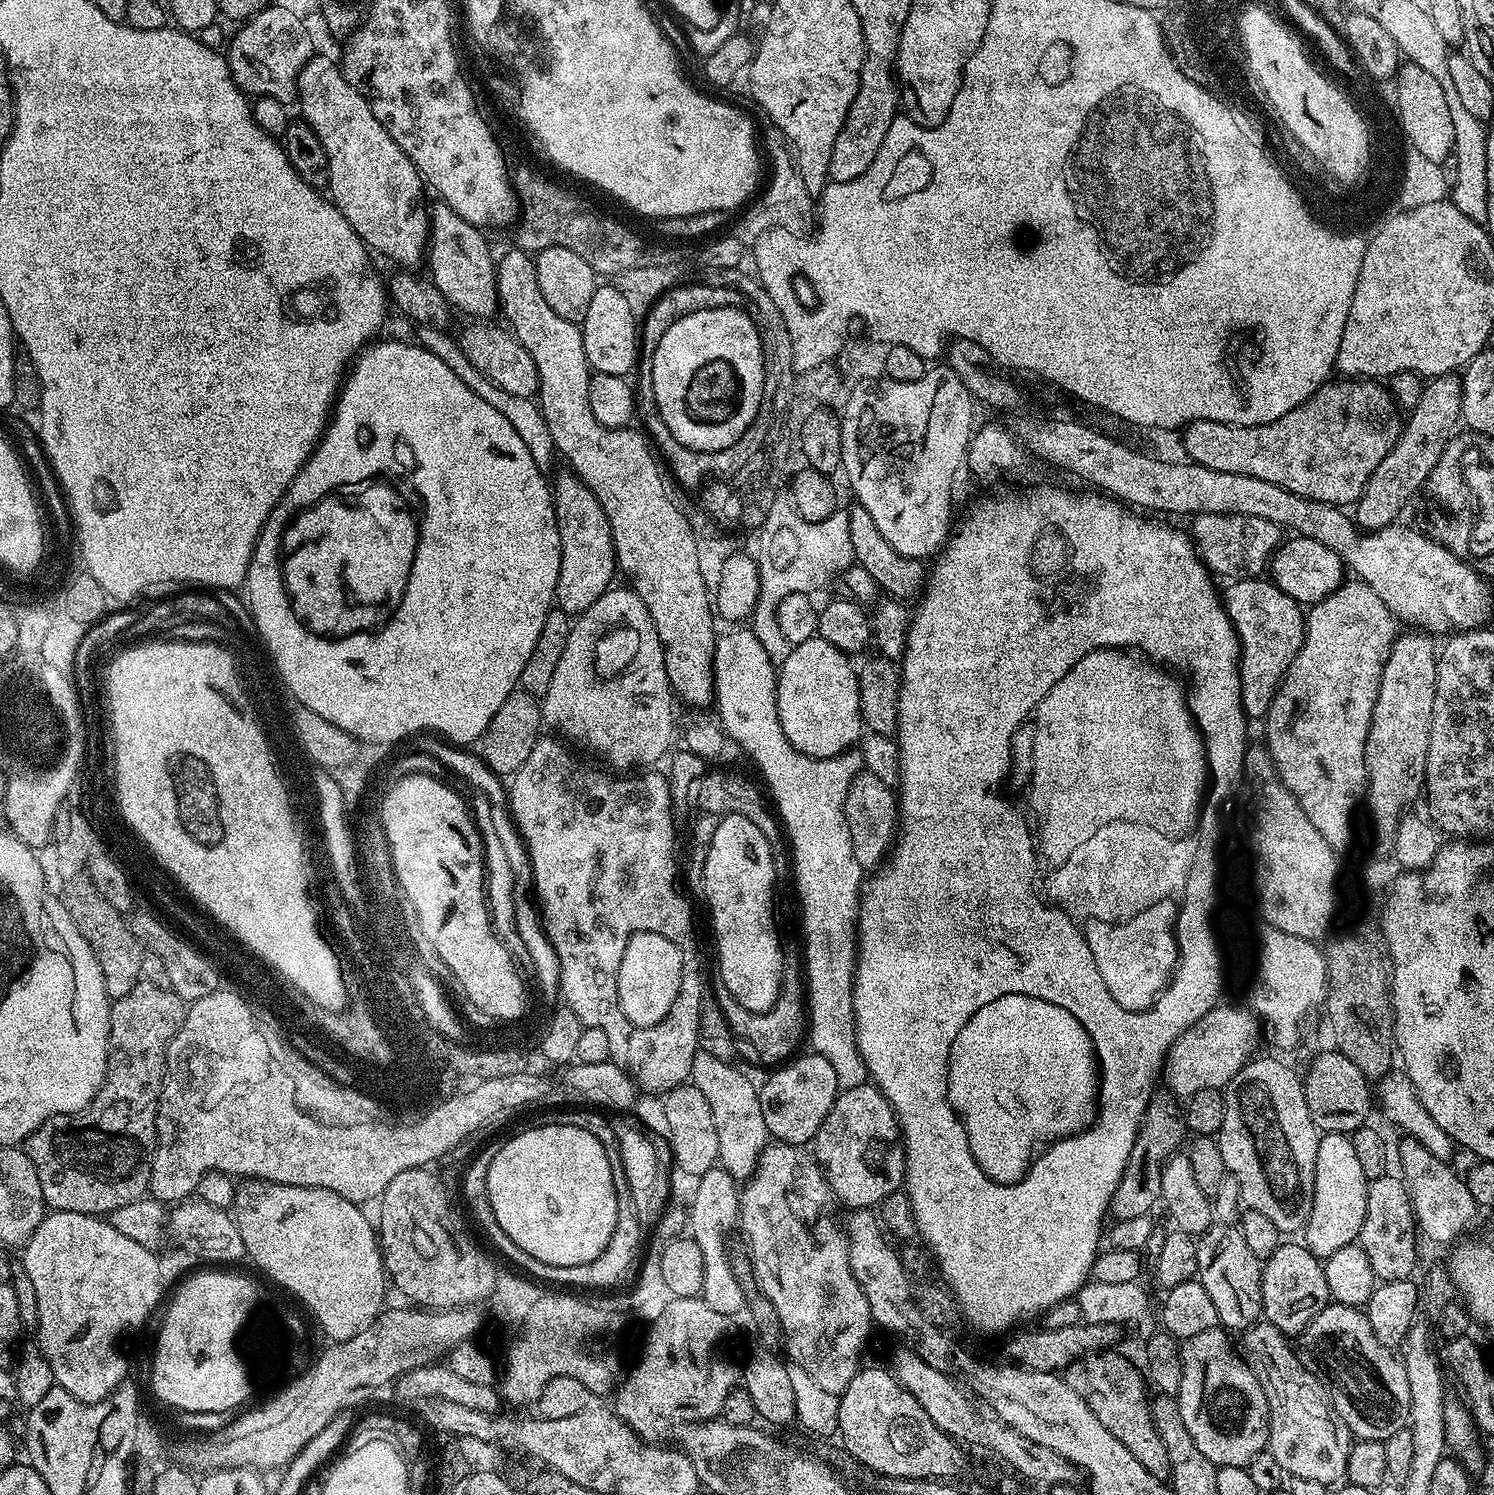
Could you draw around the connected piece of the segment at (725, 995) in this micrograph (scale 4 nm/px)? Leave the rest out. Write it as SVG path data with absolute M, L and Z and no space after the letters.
M785 955L784 973L780 979L780 996L774 1002L774 1006L765 1012L746 1010L746 1006L742 1006L738 998L734 998L730 990L726 990L726 982L719 978L713 979L710 985L736 1040L745 1040L756 1051L756 1056L762 1063L779 1066L797 1051L795 1048L799 1046L800 1040L802 1044L806 1036L806 980L802 975L802 960L799 955Z

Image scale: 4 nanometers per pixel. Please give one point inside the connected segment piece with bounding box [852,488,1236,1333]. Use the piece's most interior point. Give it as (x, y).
(1026, 586)

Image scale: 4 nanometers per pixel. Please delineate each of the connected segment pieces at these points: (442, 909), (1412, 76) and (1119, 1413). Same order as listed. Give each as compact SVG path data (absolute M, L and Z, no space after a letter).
M401 775L383 793L378 819L384 824L396 880L400 891L416 903L418 916L424 920L424 931L433 935L433 941L440 947L440 957L448 960L450 967L456 968L458 982L469 1002L488 1008L495 1016L519 1014L526 988L507 947L496 937L492 917L488 915L484 846L480 843L480 831L476 829L476 821L466 800L454 789L447 788L444 782L434 776Z
M1401 63L1394 77L1396 95L1394 103L1401 120L1403 139L1410 142L1411 151L1422 159L1429 160L1432 166L1438 166L1447 155L1452 154L1454 146L1454 122L1450 118L1450 109L1446 106L1446 94L1437 80L1426 74L1422 66Z
M1105 1350L1081 1356L1067 1368L1063 1369L1064 1381L1070 1385L1094 1410L1098 1422L1146 1466L1146 1470L1161 1478L1167 1477L1172 1471L1170 1458L1166 1458L1166 1446L1162 1446L1162 1438L1158 1438L1158 1430L1152 1421L1152 1405L1150 1392L1141 1369L1136 1368L1124 1356L1119 1356L1116 1350Z

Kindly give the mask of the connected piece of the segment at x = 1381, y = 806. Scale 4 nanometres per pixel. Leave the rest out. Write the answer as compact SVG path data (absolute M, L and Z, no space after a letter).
M1406 630L1392 644L1390 658L1383 667L1378 699L1371 715L1364 757L1372 768L1372 810L1378 820L1380 834L1388 836L1394 828L1396 812L1408 802L1420 782L1424 754L1429 749L1430 718L1433 716L1434 690L1437 682L1436 645L1427 633Z

